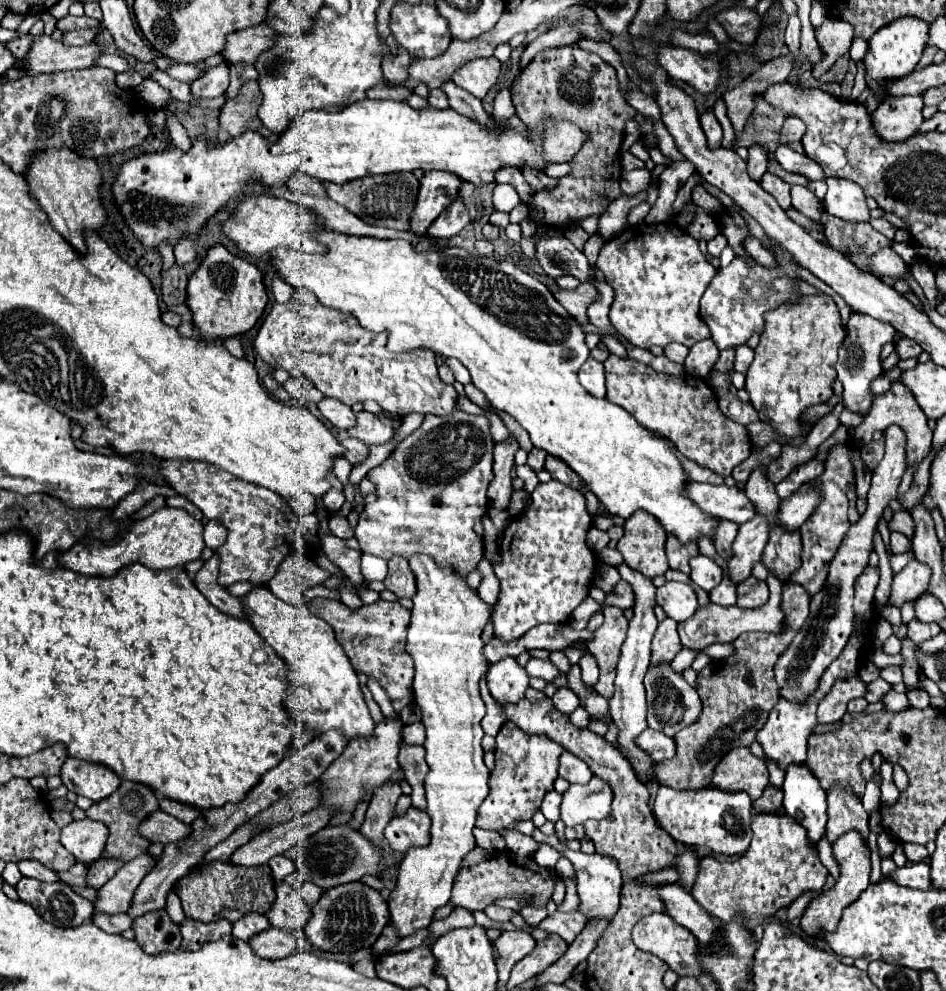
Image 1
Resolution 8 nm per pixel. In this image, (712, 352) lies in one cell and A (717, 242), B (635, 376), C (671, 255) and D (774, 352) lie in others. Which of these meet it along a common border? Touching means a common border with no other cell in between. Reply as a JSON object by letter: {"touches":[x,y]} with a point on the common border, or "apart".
{"A":"apart","B":{"touches":[696,376]},"C":{"touches":[699,340]},"D":"apart"}

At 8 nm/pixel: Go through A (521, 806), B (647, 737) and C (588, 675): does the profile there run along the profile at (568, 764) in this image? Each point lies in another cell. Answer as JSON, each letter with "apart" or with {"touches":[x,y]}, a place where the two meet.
{"A":{"touches":[558,763]},"B":"apart","C":"apart"}

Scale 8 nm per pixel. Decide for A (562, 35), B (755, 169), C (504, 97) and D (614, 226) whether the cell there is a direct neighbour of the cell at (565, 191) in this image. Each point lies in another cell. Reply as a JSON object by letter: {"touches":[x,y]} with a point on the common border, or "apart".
{"A":{"touches":[544,51]},"B":"apart","C":{"touches":[512,101]},"D":{"touches":[609,204]}}

